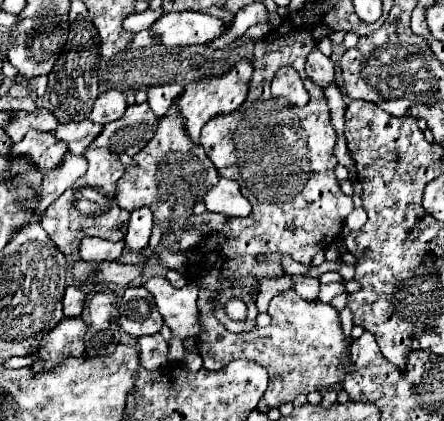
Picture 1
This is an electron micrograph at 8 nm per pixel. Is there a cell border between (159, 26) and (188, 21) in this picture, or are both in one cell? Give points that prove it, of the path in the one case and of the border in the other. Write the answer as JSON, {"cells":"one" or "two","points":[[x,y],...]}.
{"cells":"one","points":[[175,28]]}

